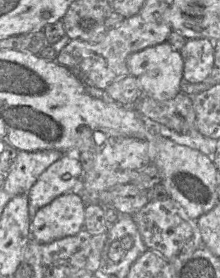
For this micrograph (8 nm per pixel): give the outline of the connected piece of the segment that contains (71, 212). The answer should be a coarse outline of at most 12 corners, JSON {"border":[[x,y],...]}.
{"border":[[67,192],[31,219],[31,238],[50,243],[84,229],[86,201]]}

